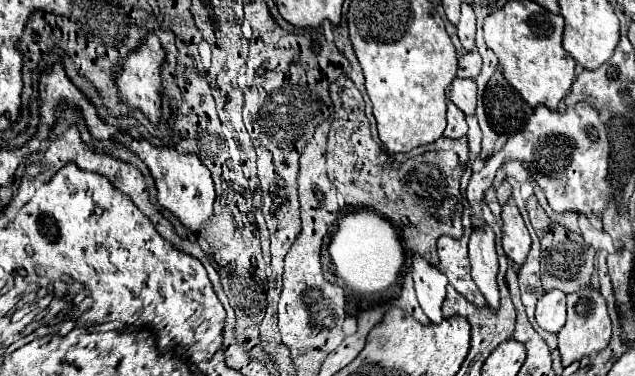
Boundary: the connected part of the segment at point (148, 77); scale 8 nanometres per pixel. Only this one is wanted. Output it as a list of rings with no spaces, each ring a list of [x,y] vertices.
[[[147,35],[147,41],[137,49],[137,53],[131,53],[127,59],[123,59],[123,69],[117,77],[117,87],[119,87],[119,95],[121,101],[127,103],[133,109],[141,109],[149,121],[159,123],[159,115],[161,115],[161,75],[159,75],[159,67],[165,59],[165,51],[161,49],[161,43],[157,39],[157,35]]]

